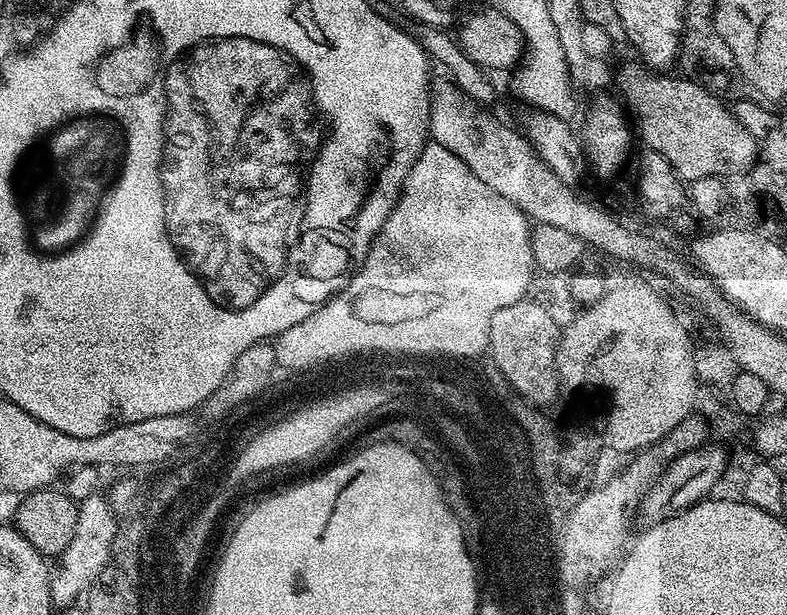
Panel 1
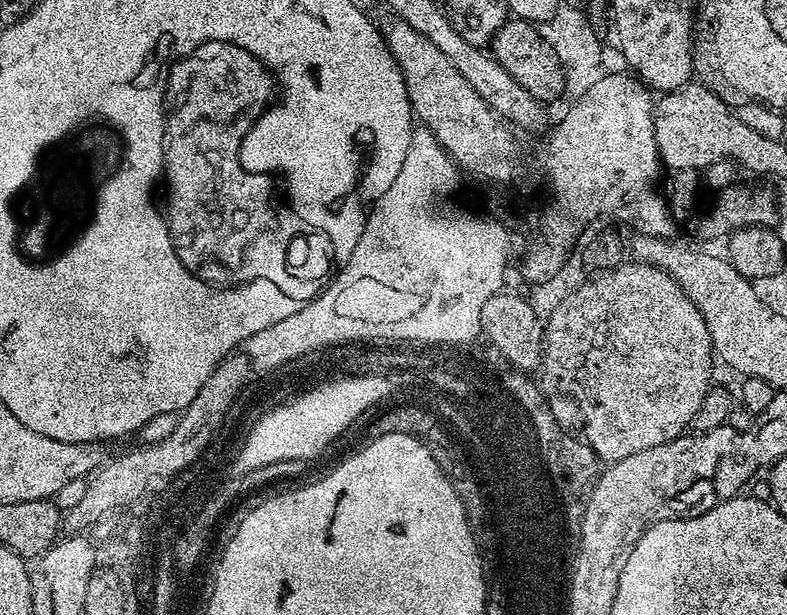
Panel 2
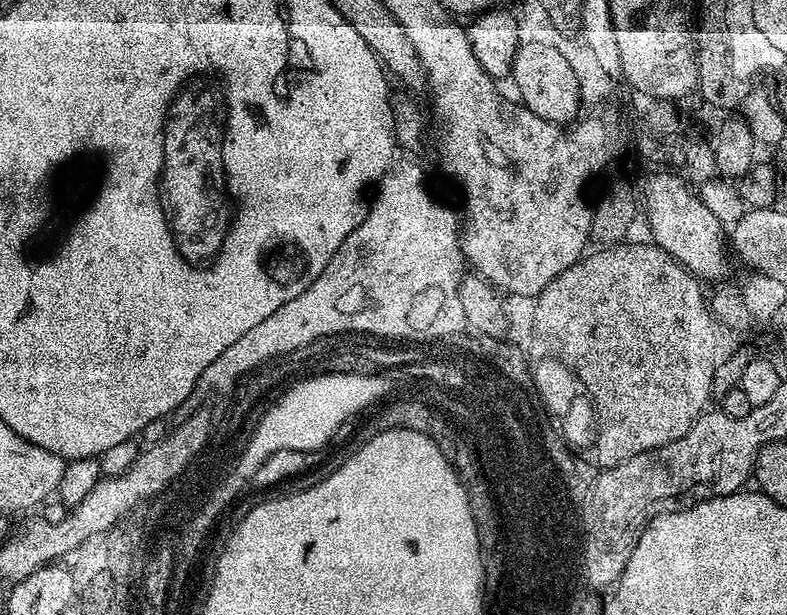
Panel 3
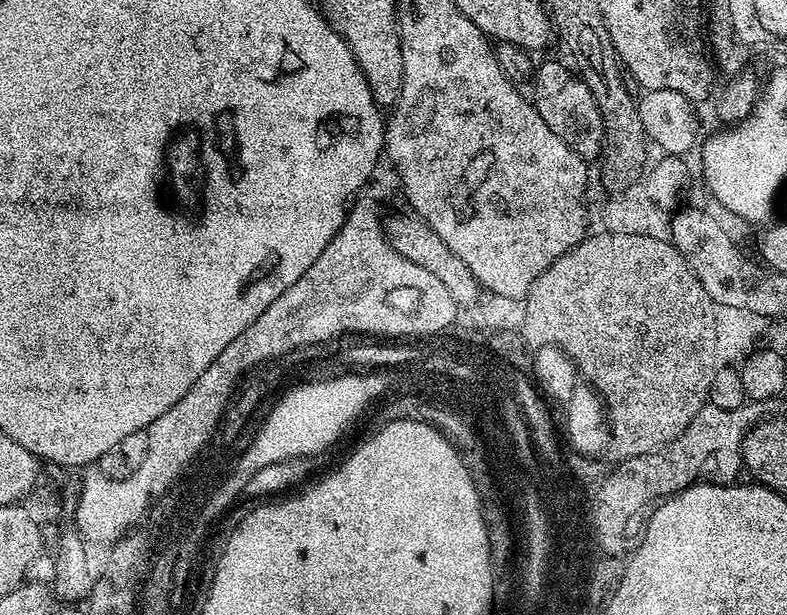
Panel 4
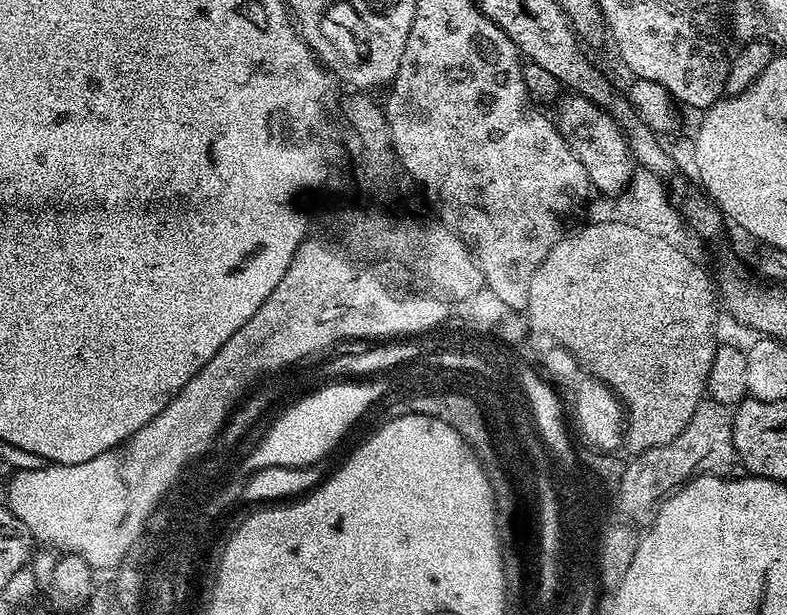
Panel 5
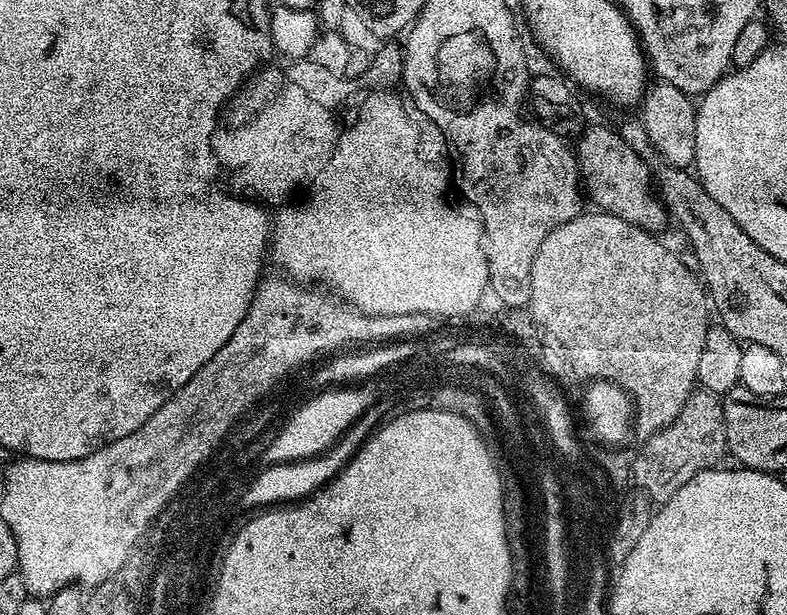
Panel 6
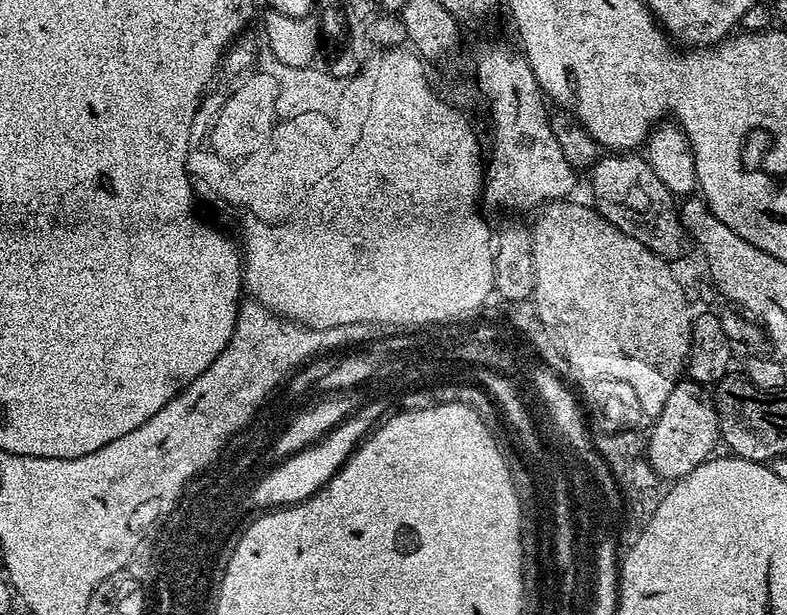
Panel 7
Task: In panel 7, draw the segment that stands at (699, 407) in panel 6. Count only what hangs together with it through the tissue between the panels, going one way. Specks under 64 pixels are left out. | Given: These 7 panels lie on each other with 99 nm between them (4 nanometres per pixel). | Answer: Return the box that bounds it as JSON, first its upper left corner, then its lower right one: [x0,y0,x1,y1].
[646,378,720,472]

